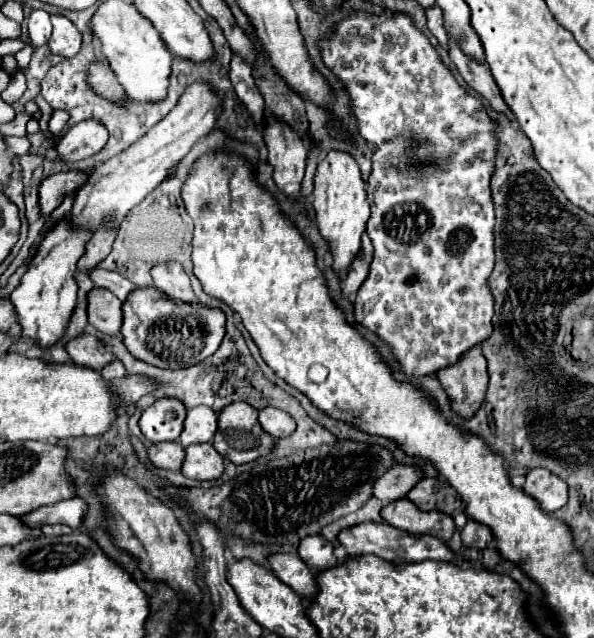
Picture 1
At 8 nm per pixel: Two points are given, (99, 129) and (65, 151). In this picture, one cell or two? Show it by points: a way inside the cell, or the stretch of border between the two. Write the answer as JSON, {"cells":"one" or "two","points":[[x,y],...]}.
{"cells":"one","points":[[78,138]]}

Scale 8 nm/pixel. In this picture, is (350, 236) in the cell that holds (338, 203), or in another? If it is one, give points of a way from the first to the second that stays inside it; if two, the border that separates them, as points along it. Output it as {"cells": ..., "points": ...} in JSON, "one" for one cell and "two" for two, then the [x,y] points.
{"cells":"one","points":[[348,223]]}

